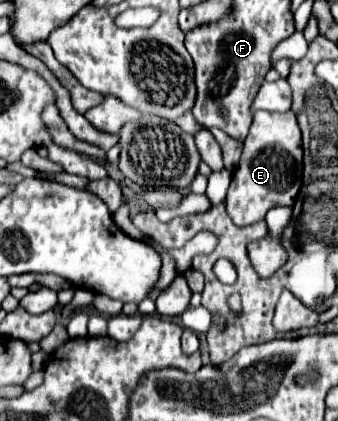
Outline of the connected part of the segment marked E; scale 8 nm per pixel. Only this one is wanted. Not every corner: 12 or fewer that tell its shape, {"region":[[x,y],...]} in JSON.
{"region":[[256,110],[226,208],[236,226],[292,206],[302,134]]}

